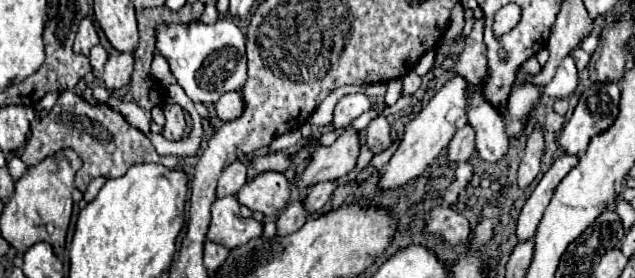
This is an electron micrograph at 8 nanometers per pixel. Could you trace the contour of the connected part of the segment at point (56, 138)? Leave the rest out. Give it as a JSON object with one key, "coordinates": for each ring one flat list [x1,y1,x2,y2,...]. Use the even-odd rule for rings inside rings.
{"coordinates":[[63,91,57,99,57,103,53,105,53,109,49,113,43,113,39,123,33,125,31,129,31,139,27,143,27,147,23,149,23,163,33,167,39,161,43,161,45,157,53,155,55,151,61,149,73,149,81,161,83,167,77,171,77,189,81,193,87,191,87,185,99,177,105,175,107,179,111,177,121,177,125,175,125,171,141,161,149,161,149,163,163,163,169,169,177,169,177,157,175,155,167,155,167,157,159,157,155,147,151,145,151,141,135,127,131,127,125,117,117,111,113,111,107,105,89,105,83,97,79,97,73,91]]}

